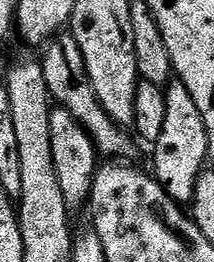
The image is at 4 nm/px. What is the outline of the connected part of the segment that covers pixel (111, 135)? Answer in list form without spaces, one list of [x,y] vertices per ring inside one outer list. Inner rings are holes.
[[[70,35],[52,37],[42,50],[41,60],[45,71],[45,83],[49,83],[52,102],[58,108],[69,111],[73,115],[73,119],[77,119],[77,123],[81,123],[81,127],[85,127],[85,131],[93,139],[96,149],[104,158],[131,159],[135,153],[136,142],[124,126],[118,125],[107,114],[105,107],[97,99],[97,91],[93,91],[85,67],[85,55],[81,55],[81,47],[77,47],[77,39]]]

